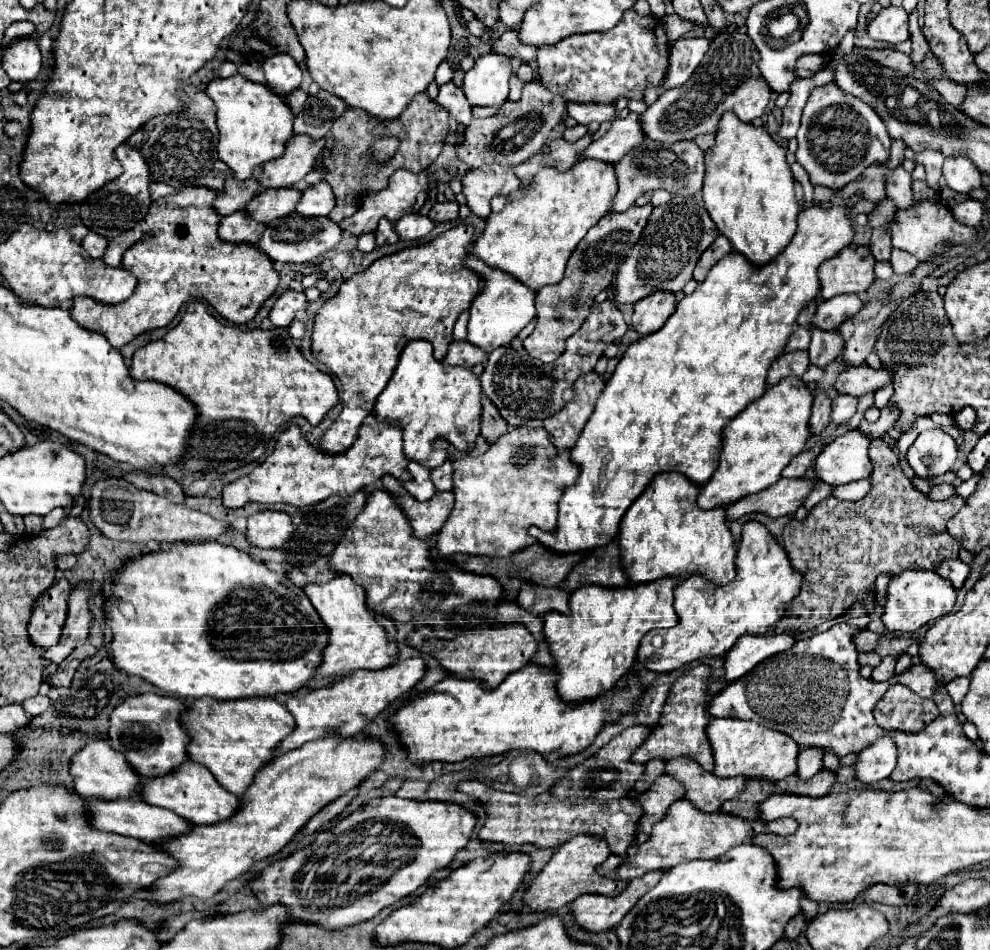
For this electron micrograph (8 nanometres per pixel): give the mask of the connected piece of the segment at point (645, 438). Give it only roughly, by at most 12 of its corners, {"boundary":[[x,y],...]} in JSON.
{"boundary":[[853,206],[729,252],[629,344],[573,446],[555,552],[609,544],[655,474],[705,484]]}

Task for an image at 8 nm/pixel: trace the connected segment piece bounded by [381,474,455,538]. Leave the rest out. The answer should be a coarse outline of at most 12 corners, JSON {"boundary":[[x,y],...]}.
{"boundary":[[385,474],[385,490],[409,516],[413,532],[427,538],[443,528],[455,506],[453,492],[419,502],[401,480]]}

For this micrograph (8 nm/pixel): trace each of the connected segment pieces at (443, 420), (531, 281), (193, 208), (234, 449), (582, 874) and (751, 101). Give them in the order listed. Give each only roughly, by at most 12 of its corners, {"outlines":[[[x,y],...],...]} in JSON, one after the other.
{"outlines":[[[431,342],[403,348],[375,416],[403,426],[409,460],[473,448],[481,380]],[[541,168],[491,200],[471,252],[533,290],[563,280],[617,172]],[[217,190],[155,200],[105,264],[137,276],[73,320],[121,348],[193,298],[233,324],[277,290],[273,260],[217,236]],[[203,302],[135,350],[131,376],[193,398],[183,470],[259,460],[313,426],[333,378],[289,330],[243,332]],[[605,838],[561,844],[525,902],[555,912],[581,894],[615,896],[629,882],[601,876]],[[717,34],[679,88],[641,114],[655,142],[717,130],[763,116],[773,92],[759,50]]]}

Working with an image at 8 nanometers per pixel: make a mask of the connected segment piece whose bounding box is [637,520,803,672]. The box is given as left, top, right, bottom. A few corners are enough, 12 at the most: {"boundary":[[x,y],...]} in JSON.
{"boundary":[[749,520],[737,576],[675,588],[679,624],[647,632],[637,660],[673,672],[767,634],[801,572]]}

